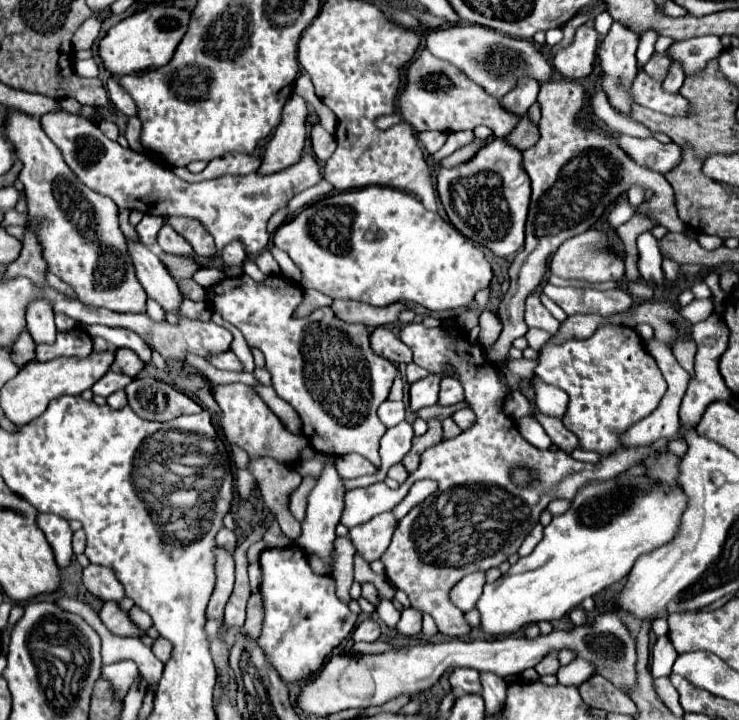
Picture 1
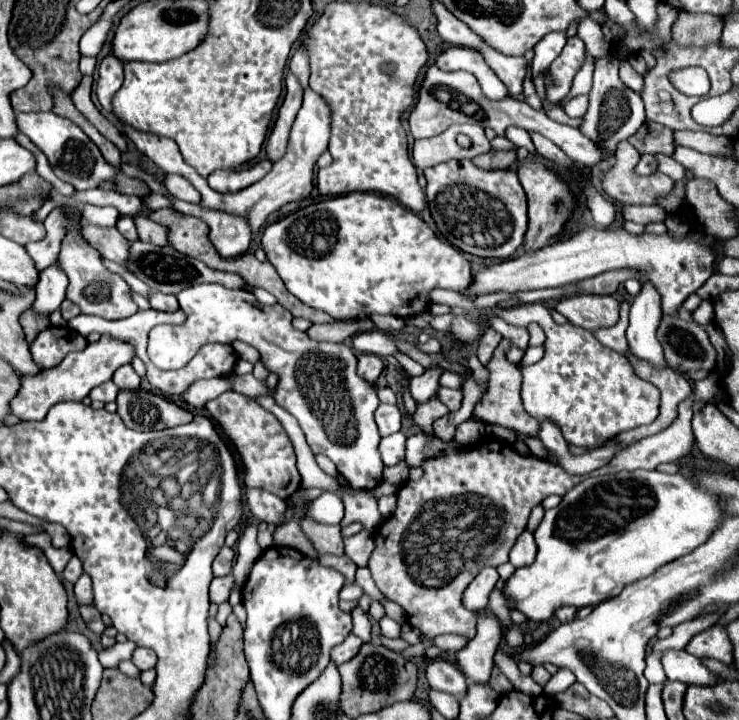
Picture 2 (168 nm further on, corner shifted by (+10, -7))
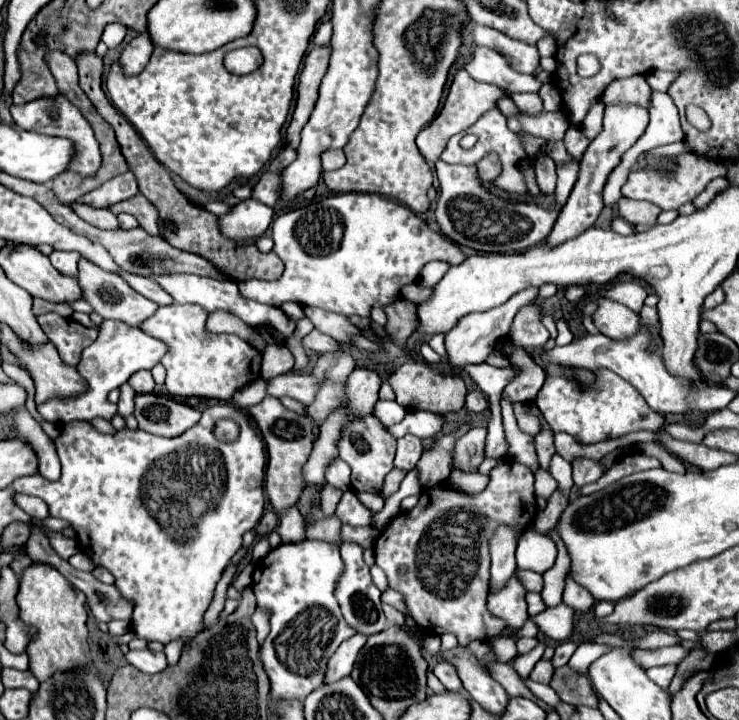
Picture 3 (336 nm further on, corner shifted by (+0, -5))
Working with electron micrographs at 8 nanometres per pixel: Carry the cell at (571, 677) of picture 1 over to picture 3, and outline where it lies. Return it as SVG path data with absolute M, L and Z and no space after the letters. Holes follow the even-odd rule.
M583 643L577 647L577 651L573 653L573 657L571 657L571 661L569 661L569 667L571 669L575 669L577 673L581 673L581 675L585 675L587 673L587 669L589 669L589 665L595 661L595 659L599 659L603 653L607 653L609 649L605 647L605 645L589 645L589 647L585 647Z

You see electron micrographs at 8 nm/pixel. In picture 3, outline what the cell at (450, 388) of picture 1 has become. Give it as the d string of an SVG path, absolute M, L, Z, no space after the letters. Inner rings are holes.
M471 391L467 395L467 401L465 401L465 407L469 411L475 411L475 413L483 413L489 409L489 401L487 401L487 395L483 395L483 391Z

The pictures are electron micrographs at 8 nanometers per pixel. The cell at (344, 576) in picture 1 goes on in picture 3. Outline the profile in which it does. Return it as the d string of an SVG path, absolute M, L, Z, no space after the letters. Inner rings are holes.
M325 485L325 487L323 487L323 491L321 491L321 509L323 509L323 513L325 513L327 517L335 513L335 507L337 507L341 495L343 495L343 491L339 491L339 489L333 487L333 485Z

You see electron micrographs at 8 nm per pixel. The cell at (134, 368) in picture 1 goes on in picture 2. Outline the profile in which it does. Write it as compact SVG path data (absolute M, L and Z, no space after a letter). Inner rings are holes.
M123 365L115 371L113 375L113 383L119 387L119 389L137 389L139 387L139 375L133 371L131 365Z

